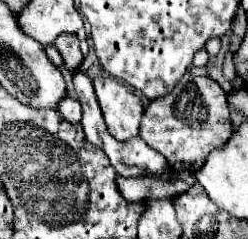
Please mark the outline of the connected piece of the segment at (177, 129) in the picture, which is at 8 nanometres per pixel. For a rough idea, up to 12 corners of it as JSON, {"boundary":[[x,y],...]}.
{"boundary":[[190,71],[140,137],[196,173],[232,133],[226,91]]}

